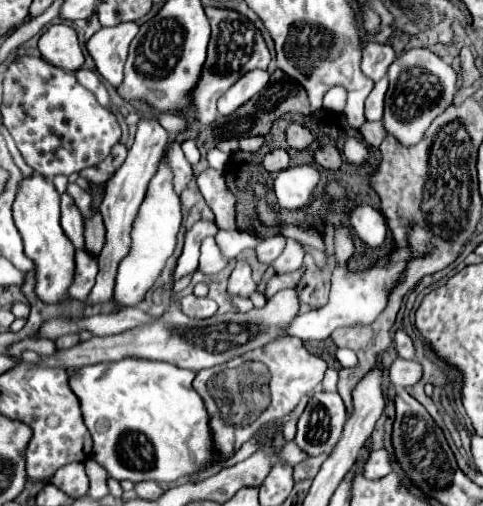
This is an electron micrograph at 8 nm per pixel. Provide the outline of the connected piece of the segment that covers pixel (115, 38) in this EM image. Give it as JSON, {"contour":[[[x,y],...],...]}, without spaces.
{"contour":[[[122,23],[114,27],[102,27],[86,43],[86,49],[96,63],[96,69],[114,87],[118,87],[124,79],[124,61],[128,55],[128,45],[136,37],[136,33],[136,23]]]}

